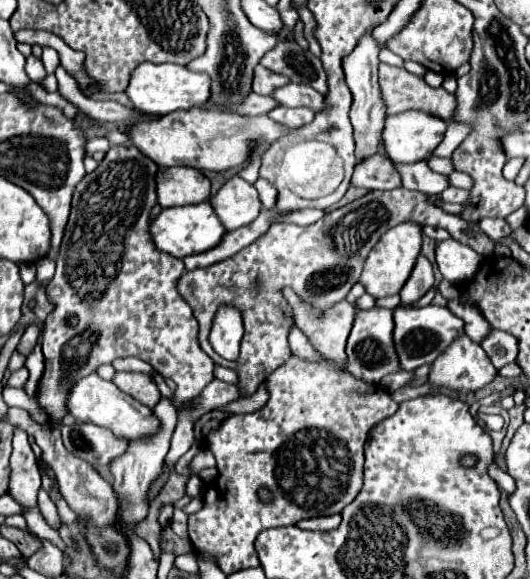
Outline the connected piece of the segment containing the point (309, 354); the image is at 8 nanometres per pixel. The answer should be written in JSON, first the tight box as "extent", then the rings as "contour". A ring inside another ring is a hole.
{"extent":[288,326,321,362],"contour":[[[294,326],[291,328],[288,340],[292,355],[311,362],[321,360],[319,353],[313,348],[298,327]]]}

